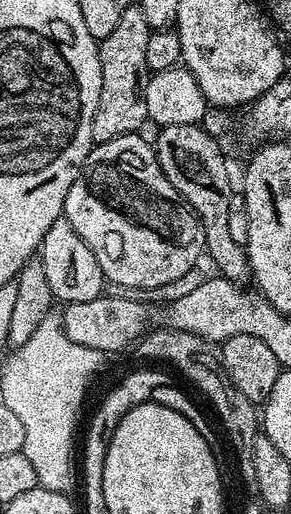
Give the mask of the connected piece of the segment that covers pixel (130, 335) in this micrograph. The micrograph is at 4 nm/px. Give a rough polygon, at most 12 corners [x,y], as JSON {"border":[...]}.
{"border":[[112,295],[64,306],[67,339],[102,355],[136,346],[153,313]]}

